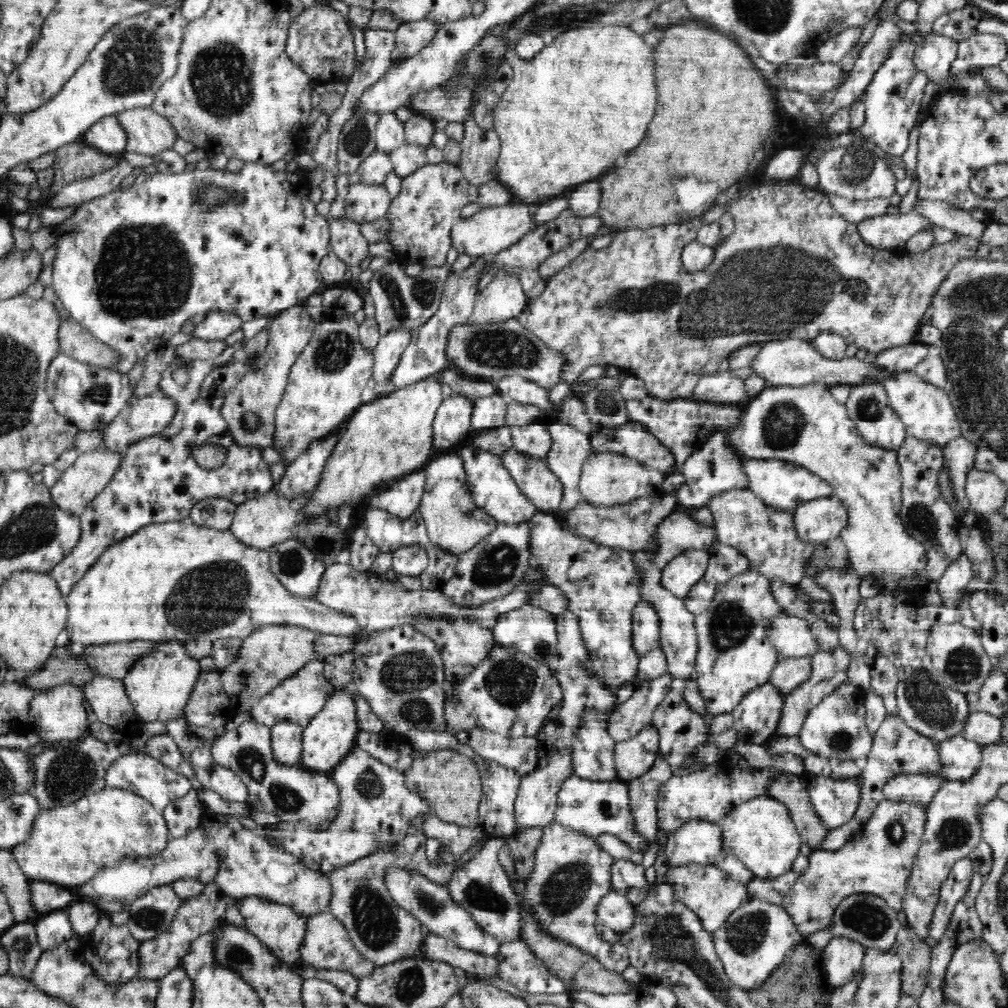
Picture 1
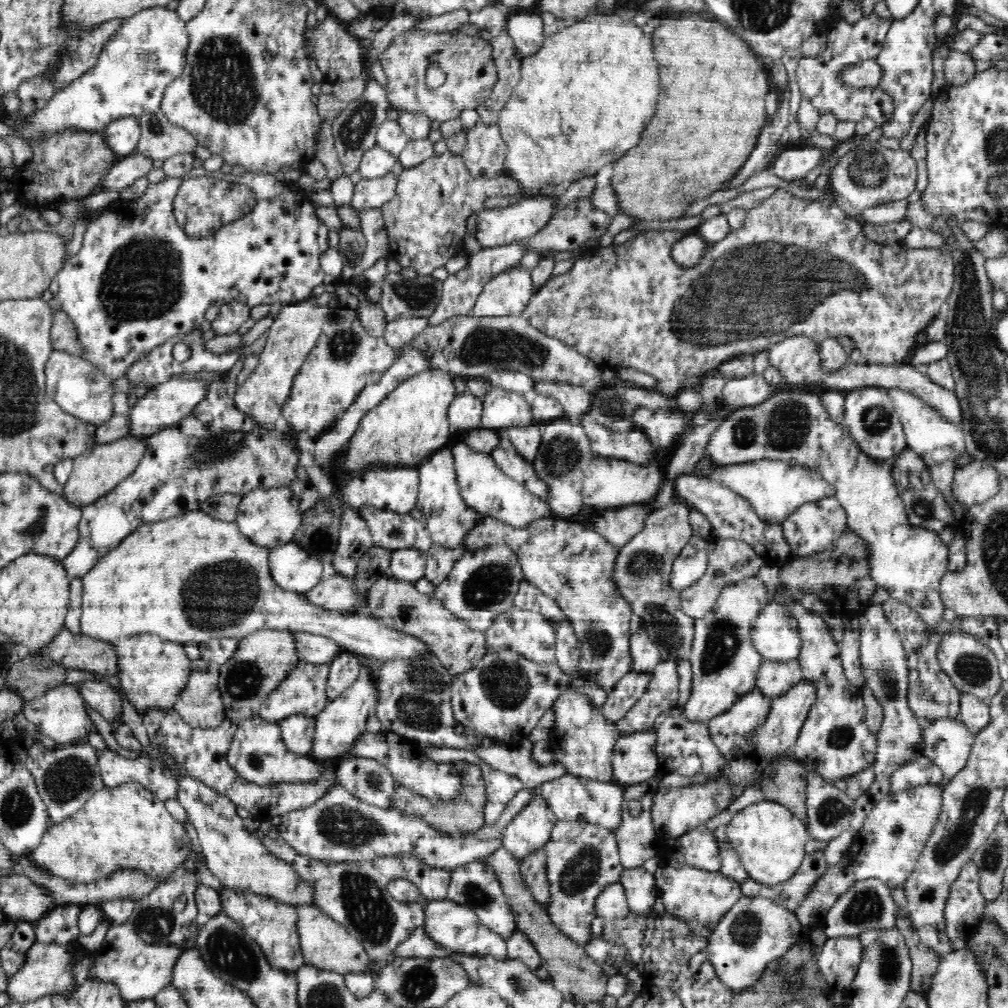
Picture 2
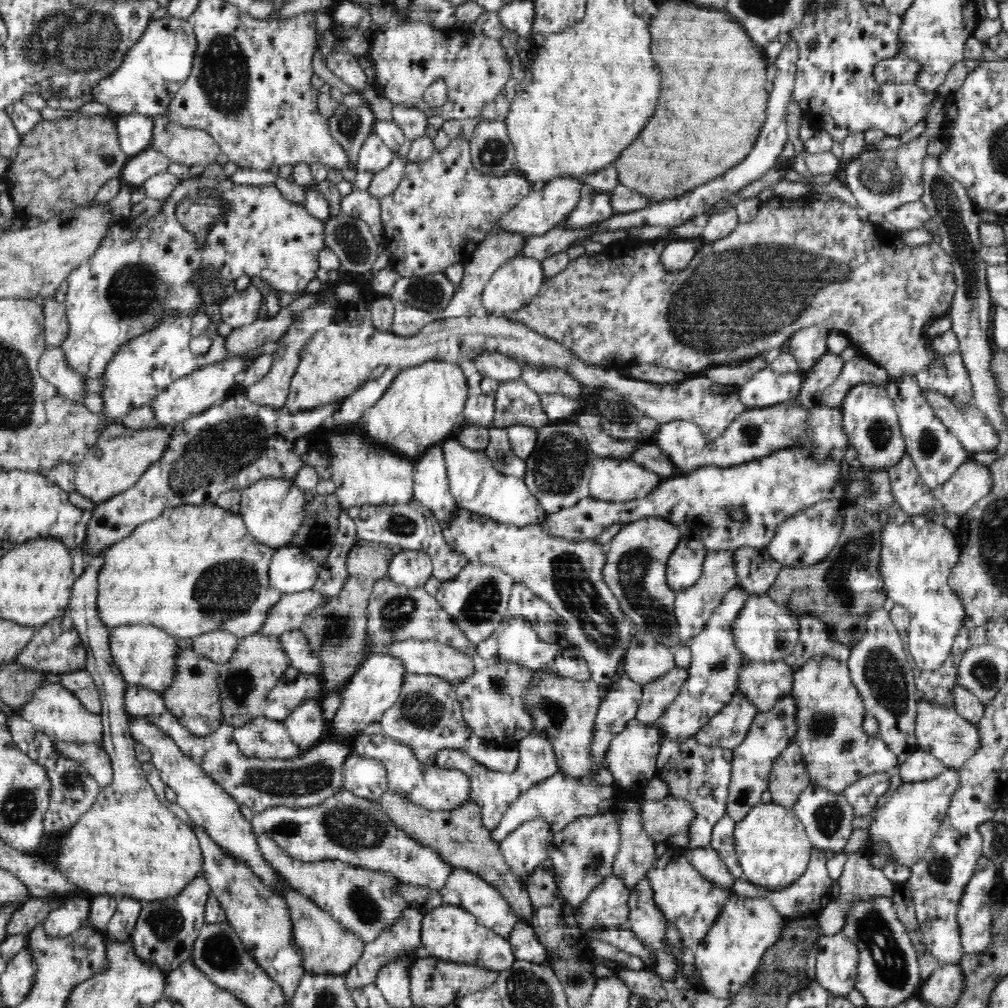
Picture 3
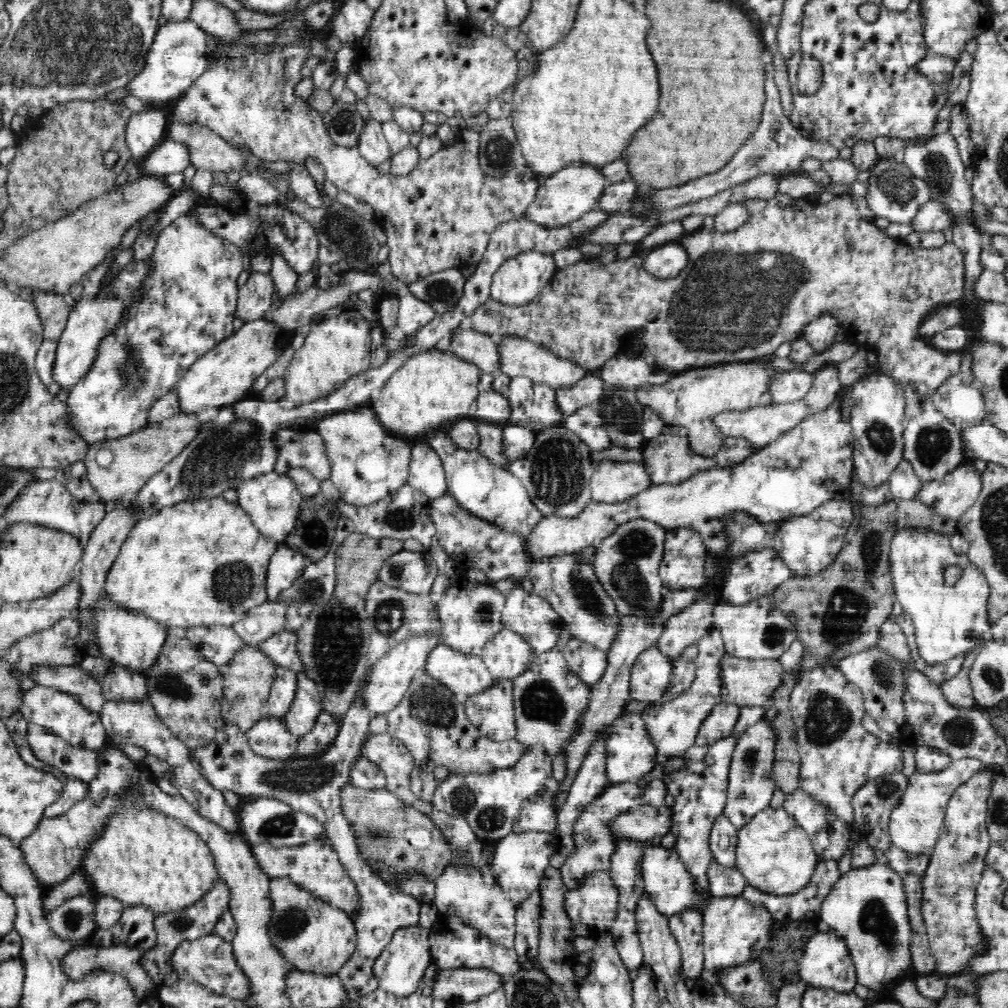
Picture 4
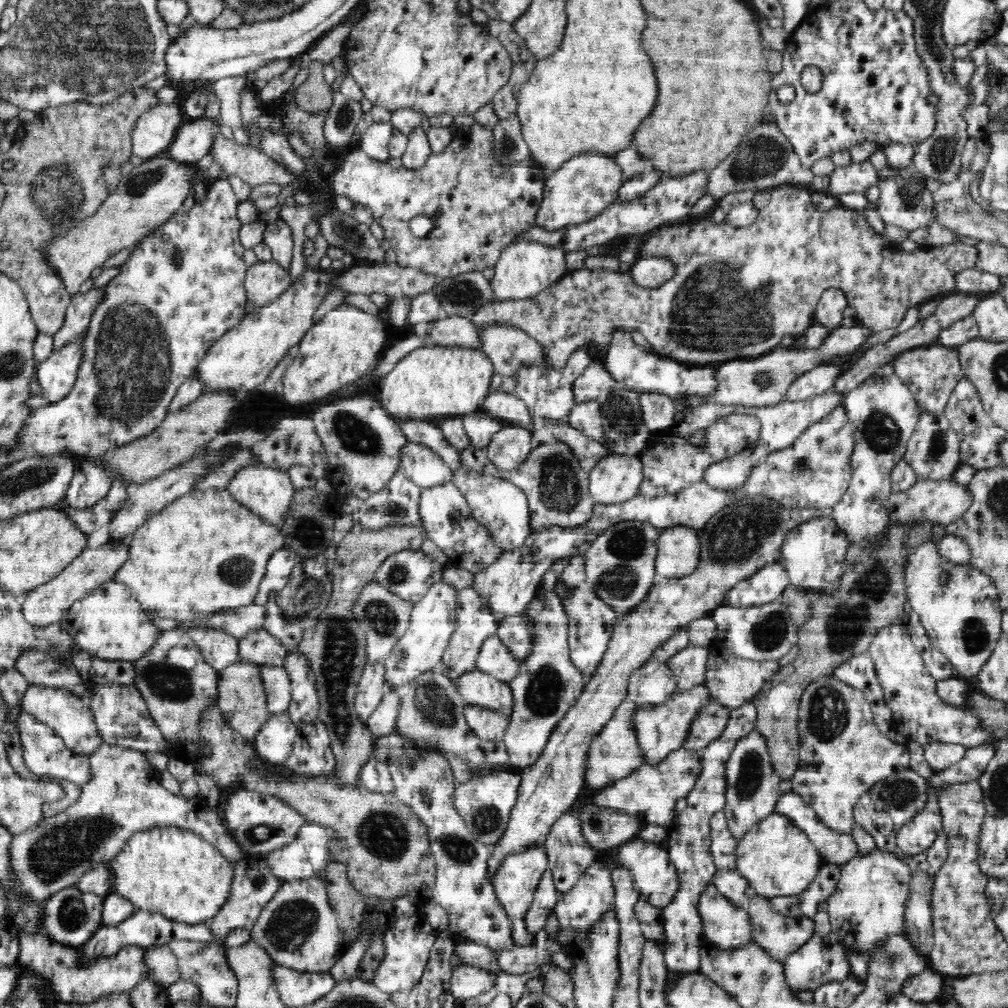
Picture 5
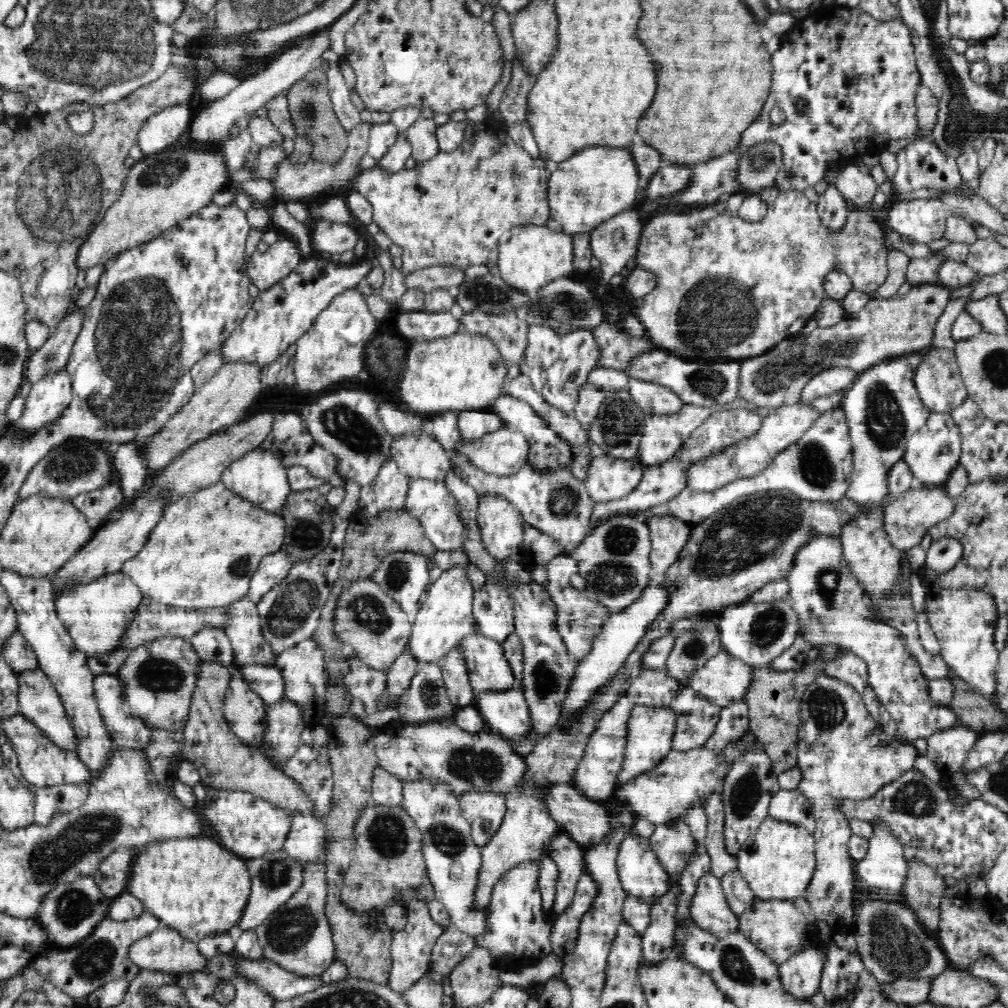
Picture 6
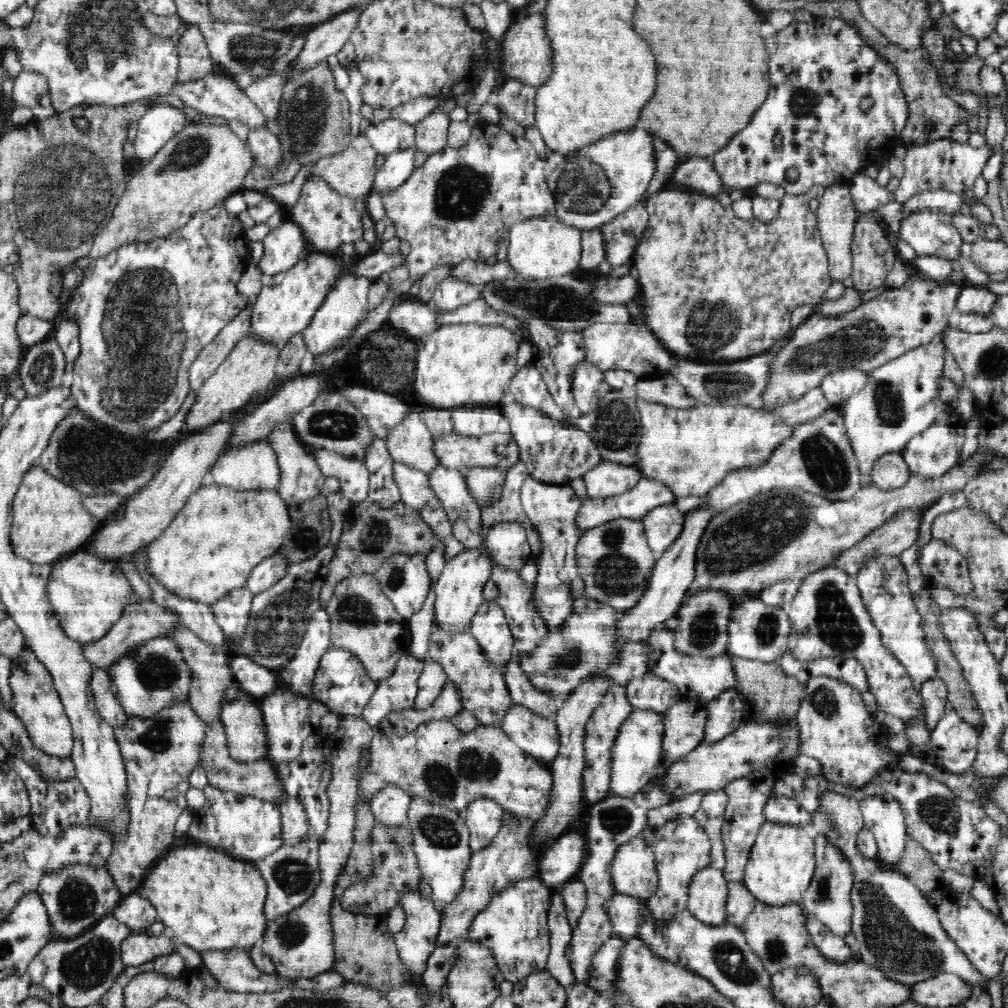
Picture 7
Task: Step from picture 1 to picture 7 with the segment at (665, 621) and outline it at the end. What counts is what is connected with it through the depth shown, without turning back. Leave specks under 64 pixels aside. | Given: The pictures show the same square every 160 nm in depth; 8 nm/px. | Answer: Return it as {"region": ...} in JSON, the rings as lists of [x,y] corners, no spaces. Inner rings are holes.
{"region":[[[616,519],[583,531],[575,558],[586,596],[609,604],[616,611],[634,608],[646,592],[657,562],[649,547],[641,519]]]}

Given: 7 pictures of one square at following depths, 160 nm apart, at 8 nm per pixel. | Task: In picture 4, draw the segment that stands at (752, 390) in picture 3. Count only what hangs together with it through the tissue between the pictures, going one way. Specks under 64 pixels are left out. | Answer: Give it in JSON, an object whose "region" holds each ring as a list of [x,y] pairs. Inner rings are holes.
{"region":[[[783,371],[771,380],[770,393],[774,403],[793,403],[806,396],[812,386],[813,374]]]}

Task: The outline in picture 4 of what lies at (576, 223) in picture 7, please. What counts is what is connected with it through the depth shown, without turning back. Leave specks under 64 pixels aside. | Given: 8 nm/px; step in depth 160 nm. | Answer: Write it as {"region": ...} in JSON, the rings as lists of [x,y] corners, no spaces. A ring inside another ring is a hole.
{"region":[[[574,162],[546,177],[544,185],[540,185],[536,193],[536,198],[529,204],[524,219],[546,229],[572,224],[583,214],[595,209],[607,185],[605,176],[600,174],[597,166]]]}

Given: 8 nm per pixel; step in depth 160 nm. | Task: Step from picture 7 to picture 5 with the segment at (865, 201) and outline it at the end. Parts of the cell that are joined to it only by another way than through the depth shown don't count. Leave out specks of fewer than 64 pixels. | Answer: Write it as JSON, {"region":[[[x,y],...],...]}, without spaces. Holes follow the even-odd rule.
{"region":[[[867,159],[860,163],[850,163],[848,166],[836,167],[830,177],[828,193],[833,196],[847,192],[864,192],[868,187],[878,184],[877,170]]]}

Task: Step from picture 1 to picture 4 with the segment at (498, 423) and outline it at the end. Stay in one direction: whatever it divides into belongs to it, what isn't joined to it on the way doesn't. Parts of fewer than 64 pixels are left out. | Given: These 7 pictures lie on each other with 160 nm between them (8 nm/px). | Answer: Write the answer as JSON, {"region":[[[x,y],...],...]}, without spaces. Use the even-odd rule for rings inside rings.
{"region":[[[514,377],[504,395],[510,402],[507,424],[530,428],[534,432],[562,425],[564,418],[553,388],[536,385],[528,377]]]}

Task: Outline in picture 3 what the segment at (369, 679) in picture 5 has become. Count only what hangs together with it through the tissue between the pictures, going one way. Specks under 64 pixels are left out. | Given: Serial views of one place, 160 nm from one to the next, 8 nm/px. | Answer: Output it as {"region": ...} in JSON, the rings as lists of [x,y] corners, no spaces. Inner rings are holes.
{"region":[[[126,686],[124,692],[125,710],[131,716],[146,716],[152,724],[162,728],[180,750],[189,756],[202,770],[210,775],[237,803],[248,806],[255,815],[266,808],[286,806],[292,809],[313,807],[322,804],[329,796],[343,788],[343,764],[351,755],[354,736],[337,738],[332,736],[303,751],[298,757],[284,760],[282,758],[248,758],[244,756],[233,739],[235,727],[222,723],[214,732],[206,736],[189,734],[188,730],[176,722],[176,716],[165,708],[161,693],[142,688]],[[412,908],[405,909],[402,917],[392,927],[381,933],[378,939],[365,944],[362,957],[345,975],[347,988],[352,992],[356,988],[364,988],[364,986],[375,984],[381,968],[387,966],[390,960],[394,960],[401,955],[416,953],[414,954],[416,958],[423,955],[423,945],[421,944],[421,925],[423,922],[424,916],[420,914],[420,911]]]}

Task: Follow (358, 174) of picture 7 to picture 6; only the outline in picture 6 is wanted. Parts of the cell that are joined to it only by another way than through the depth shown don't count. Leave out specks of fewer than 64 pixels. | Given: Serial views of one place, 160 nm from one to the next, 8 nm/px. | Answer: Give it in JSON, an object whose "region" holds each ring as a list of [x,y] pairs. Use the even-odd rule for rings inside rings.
{"region":[[[358,123],[347,134],[347,148],[343,157],[337,162],[337,165],[324,163],[324,161],[312,161],[309,160],[305,163],[291,162],[289,157],[286,156],[279,162],[279,165],[275,168],[275,174],[273,182],[273,190],[281,199],[285,200],[300,200],[304,199],[304,196],[310,196],[310,194],[322,194],[322,190],[326,188],[336,188],[336,190],[348,190],[350,184],[354,183],[355,176],[359,174],[359,164],[362,157],[367,154],[367,146],[369,143],[369,130],[371,125],[368,123]]]}

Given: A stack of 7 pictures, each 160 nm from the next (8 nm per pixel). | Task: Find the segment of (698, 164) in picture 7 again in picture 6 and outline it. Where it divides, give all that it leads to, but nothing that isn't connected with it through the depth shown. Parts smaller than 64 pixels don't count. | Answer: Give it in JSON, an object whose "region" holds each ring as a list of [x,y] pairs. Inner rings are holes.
{"region":[[[665,163],[648,180],[647,185],[639,187],[647,200],[667,197],[682,190],[689,182],[693,166],[670,165]]]}

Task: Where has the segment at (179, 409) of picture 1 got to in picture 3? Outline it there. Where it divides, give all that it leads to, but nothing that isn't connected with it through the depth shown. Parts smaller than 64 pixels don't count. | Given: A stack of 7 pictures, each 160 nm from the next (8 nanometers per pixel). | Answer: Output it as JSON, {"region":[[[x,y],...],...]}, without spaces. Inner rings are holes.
{"region":[[[238,391],[220,404],[215,404],[199,415],[184,420],[172,429],[172,442],[168,443],[168,450],[164,456],[143,473],[134,487],[128,488],[106,502],[99,503],[91,510],[83,552],[88,555],[90,552],[107,549],[109,545],[130,536],[130,533],[140,524],[147,520],[154,520],[168,508],[214,504],[224,492],[232,490],[242,492],[257,480],[266,477],[285,478],[294,482],[294,477],[305,465],[303,458],[294,452],[294,444],[298,438],[307,437],[309,433],[328,425],[340,404],[342,400],[334,400],[332,404],[322,404],[316,408],[305,409],[304,412],[291,413],[284,407],[270,408],[250,402],[243,393]]]}

